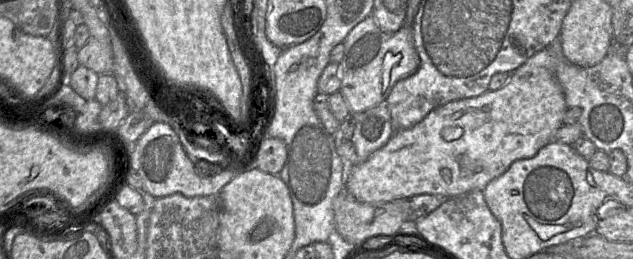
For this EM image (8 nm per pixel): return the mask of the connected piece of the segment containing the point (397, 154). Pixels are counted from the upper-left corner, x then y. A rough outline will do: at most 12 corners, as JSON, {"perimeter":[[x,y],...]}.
{"perimeter":[[561,42],[348,169],[364,203],[483,191],[554,140]]}

